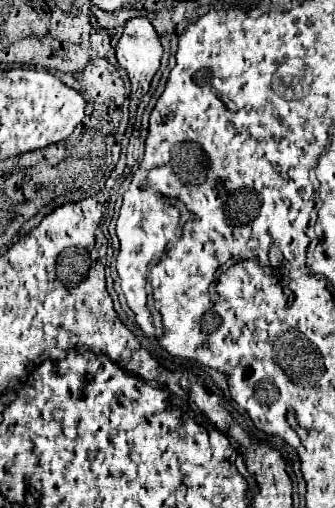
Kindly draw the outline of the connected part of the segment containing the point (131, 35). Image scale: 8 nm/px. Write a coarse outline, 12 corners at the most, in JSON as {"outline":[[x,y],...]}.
{"outline":[[145,17],[115,47],[131,93],[147,93],[163,47]]}

